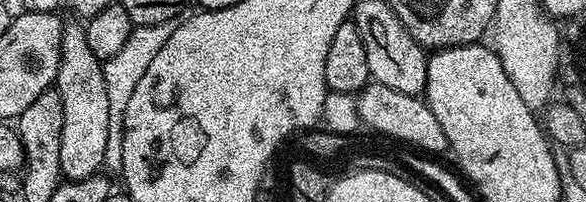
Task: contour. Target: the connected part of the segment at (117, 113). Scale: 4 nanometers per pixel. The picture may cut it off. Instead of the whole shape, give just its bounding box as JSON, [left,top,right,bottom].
[103,21,176,171]

